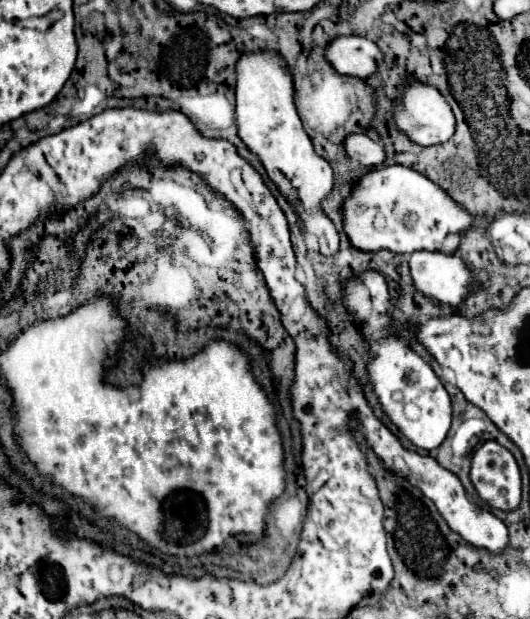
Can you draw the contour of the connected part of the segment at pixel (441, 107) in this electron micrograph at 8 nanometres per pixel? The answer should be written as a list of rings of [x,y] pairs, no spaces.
[[[410,80],[402,86],[400,96],[392,102],[392,122],[394,122],[396,130],[406,134],[408,140],[412,140],[414,144],[420,144],[420,146],[438,146],[438,144],[448,142],[450,136],[454,134],[454,126],[456,126],[452,108],[448,106],[448,102],[440,94],[440,90],[436,90],[436,86],[430,86],[420,80]]]

